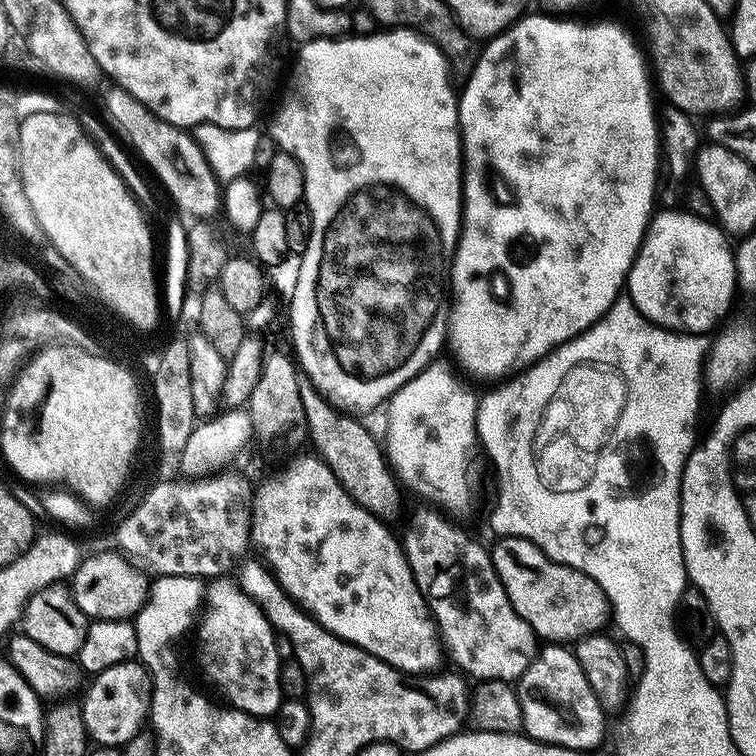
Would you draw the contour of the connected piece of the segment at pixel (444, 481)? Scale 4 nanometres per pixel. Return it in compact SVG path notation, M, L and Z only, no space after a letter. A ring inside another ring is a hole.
M439 363L428 364L413 380L403 384L392 395L391 400L387 401L388 421L384 424L382 447L396 479L408 492L409 490L417 492L422 499L432 503L429 505L443 510L449 517L457 518L456 516L468 516L475 510L476 495L480 492L480 484L476 481L478 396L477 393L472 393L466 385L456 381L457 373L451 367L448 369L446 365Z

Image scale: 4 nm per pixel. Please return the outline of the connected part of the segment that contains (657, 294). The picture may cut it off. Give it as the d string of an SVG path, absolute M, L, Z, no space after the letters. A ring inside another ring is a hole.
M657 211L649 220L644 241L628 272L626 294L636 309L658 326L674 332L708 334L725 319L732 295L737 295L736 257L719 224L683 211Z

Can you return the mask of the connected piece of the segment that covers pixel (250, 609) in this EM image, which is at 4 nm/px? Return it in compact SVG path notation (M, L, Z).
M216 578L207 585L202 611L194 628L196 664L231 707L239 712L249 712L252 716L272 718L282 699L282 655L276 649L278 636L256 601L235 579L228 579Z

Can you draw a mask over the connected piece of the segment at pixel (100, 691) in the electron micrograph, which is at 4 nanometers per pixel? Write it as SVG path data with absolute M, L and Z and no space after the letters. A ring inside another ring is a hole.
M133 658L126 662L118 662L118 666L110 666L110 670L102 670L91 677L92 685L83 693L82 711L84 713L84 725L89 737L100 746L123 746L128 740L138 735L145 727L150 716L152 706L152 678L148 675L148 669Z

